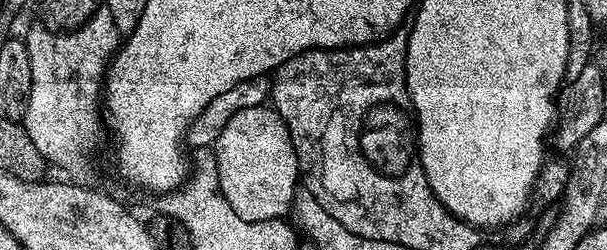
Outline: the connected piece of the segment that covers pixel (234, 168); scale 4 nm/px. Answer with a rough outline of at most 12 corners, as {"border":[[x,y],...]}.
{"border":[[274,106],[241,109],[213,144],[242,219],[283,219],[301,183]]}

